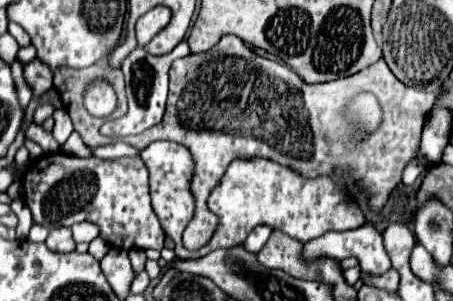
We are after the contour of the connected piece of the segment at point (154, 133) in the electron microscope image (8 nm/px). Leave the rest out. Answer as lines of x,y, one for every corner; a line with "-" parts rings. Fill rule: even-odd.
223,35
213,49
187,55
171,65
169,99
163,123
139,135
111,139
99,135
99,127
105,123
105,119
95,119
83,109
83,85
93,77
105,77
113,83
119,97
119,107
111,119
125,115
123,73
121,69
113,69
109,65
111,53
113,51
85,69
59,67
53,77
53,87
59,91
61,101
85,145
93,147
123,141
135,149
141,149
151,141
167,139
189,149
193,159
191,193
195,197
195,215
183,232
182,242
190,251
203,247
217,227
217,217
209,211
207,197
215,185
219,185
227,167
235,159
271,159
297,171
301,177
315,179
325,175
337,181
341,187
347,187
349,177
367,193
369,211
381,213
383,203
389,201
391,191
401,181
403,167
415,157
421,129
435,99
435,93
407,87
395,79
385,59
379,59
373,67
367,67
353,77
311,85
287,65
255,55
239,37
-
357,91
373,93
383,109
379,129
366,140
359,140
355,124
341,117
341,111
349,99
348,93

